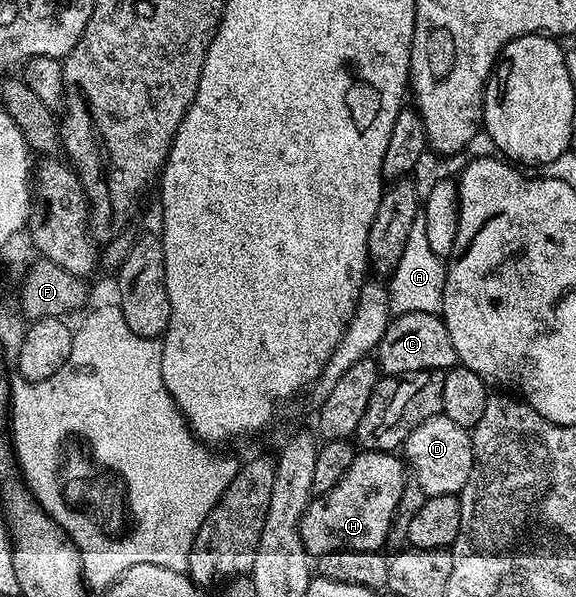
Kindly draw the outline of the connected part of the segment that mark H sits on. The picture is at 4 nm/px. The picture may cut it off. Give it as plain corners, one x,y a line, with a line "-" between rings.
360,450
345,477
333,489
312,498
299,522
308,555
318,557
341,549
377,551
386,544
408,475
404,460
397,456
389,451

